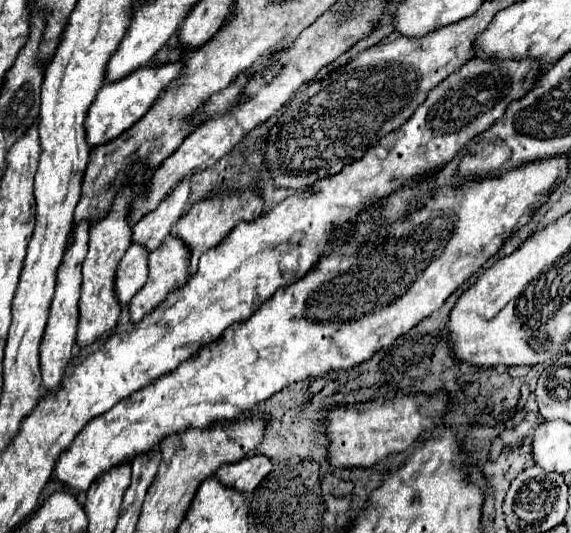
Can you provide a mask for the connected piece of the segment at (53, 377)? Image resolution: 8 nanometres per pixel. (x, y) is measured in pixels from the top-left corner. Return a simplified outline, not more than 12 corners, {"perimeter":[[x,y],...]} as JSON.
{"perimeter":[[89,222],[57,270],[41,342],[43,388],[59,386],[73,356]]}

